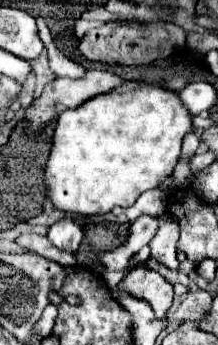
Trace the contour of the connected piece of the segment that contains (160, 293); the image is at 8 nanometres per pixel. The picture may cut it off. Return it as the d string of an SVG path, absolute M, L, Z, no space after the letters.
M135 267L119 285L117 289L113 289L113 297L117 297L117 291L123 289L127 293L133 293L135 297L141 297L145 301L149 301L149 305L153 307L153 313L163 319L167 309L173 303L173 285L163 279L157 271L153 269L145 269L145 267Z

